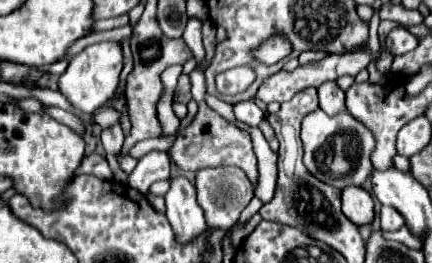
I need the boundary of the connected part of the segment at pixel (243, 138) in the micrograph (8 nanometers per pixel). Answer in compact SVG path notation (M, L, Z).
M189 18L187 28L185 28L185 32L183 32L181 38L183 38L185 44L189 46L189 50L193 52L195 62L197 62L195 70L189 74L189 80L191 80L191 94L193 94L193 98L195 98L197 104L199 104L199 112L197 112L197 116L193 118L193 122L191 122L187 128L183 128L183 130L179 132L179 136L175 138L173 146L169 148L167 154L169 154L169 156L173 158L173 162L175 162L181 170L185 170L185 172L187 172L187 170L193 172L193 170L205 168L205 166L223 166L223 164L239 166L239 168L245 170L245 174L249 176L251 184L255 186L255 184L257 184L257 178L259 178L259 172L257 172L257 156L255 156L255 152L253 152L249 134L243 132L243 130L239 130L239 128L235 128L233 124L225 122L217 112L213 112L213 110L205 104L205 100L203 100L203 96L201 96L201 92L205 92L205 74L203 74L203 70L205 70L205 66L203 66L205 48L203 48L203 42L201 42L201 22Z

